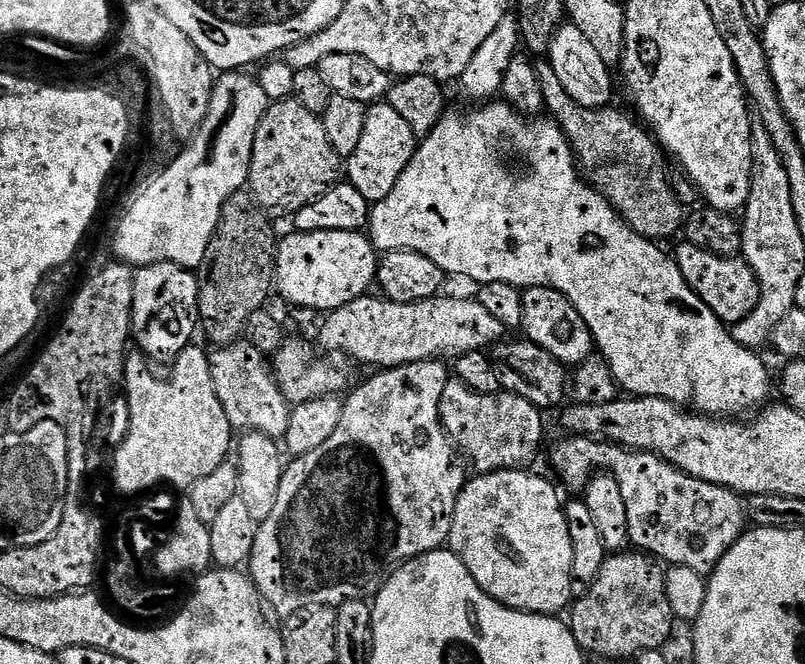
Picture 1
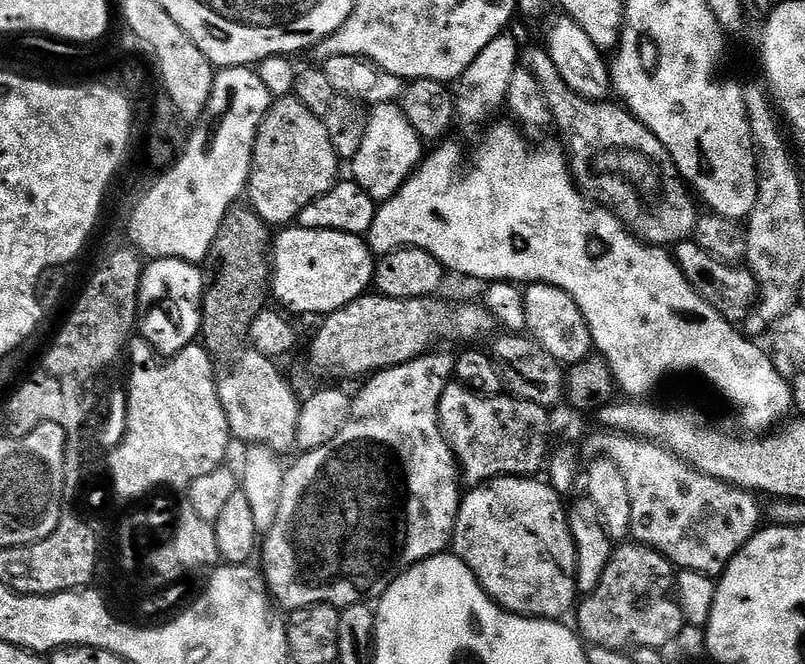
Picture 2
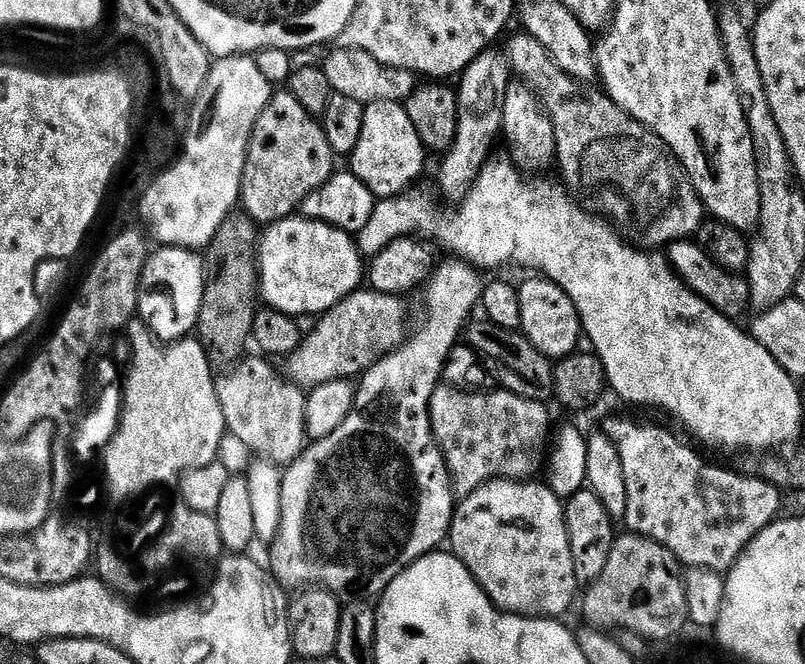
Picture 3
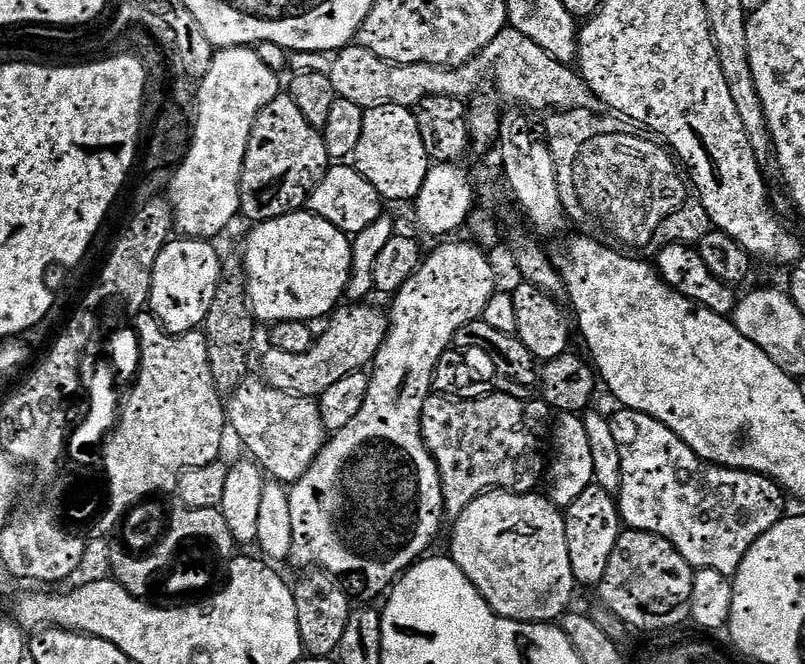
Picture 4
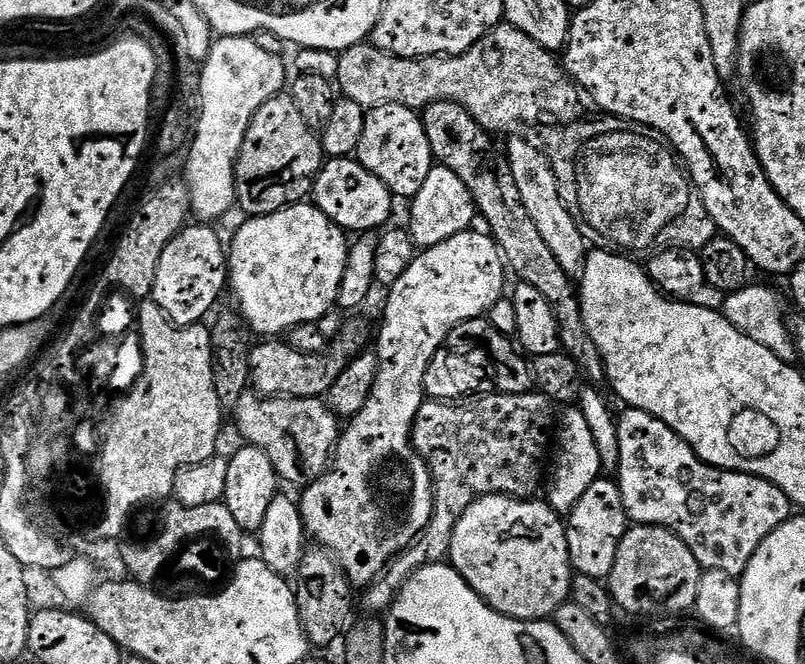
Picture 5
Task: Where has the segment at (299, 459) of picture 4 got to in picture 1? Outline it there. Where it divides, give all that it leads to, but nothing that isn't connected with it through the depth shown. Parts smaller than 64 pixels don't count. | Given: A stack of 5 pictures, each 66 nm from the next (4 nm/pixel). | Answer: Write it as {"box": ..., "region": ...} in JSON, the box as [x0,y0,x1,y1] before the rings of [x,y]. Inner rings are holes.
{"box":[208,342,290,438],"region":[[[247,342],[225,344],[215,351],[208,358],[213,377],[218,378],[214,384],[214,394],[218,394],[218,402],[222,402],[222,410],[226,410],[226,418],[233,429],[241,433],[261,432],[263,436],[283,438],[290,422],[290,405],[276,385],[265,353]]]}

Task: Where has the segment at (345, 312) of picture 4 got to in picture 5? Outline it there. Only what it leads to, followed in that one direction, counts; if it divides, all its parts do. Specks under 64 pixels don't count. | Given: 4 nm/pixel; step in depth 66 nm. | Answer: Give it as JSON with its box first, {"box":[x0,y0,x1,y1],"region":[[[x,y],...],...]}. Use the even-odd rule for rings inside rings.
{"box":[248,324,370,398],"region":[[[348,324],[336,340],[331,341],[326,355],[307,356],[298,350],[294,350],[286,342],[260,342],[248,353],[248,375],[250,384],[255,391],[262,396],[297,396],[298,398],[323,397],[332,386],[338,366],[343,366],[365,351],[370,344],[370,332],[360,324]],[[280,343],[280,344],[276,344]],[[329,356],[332,360],[327,360]],[[336,363],[336,364],[335,364]]]}

